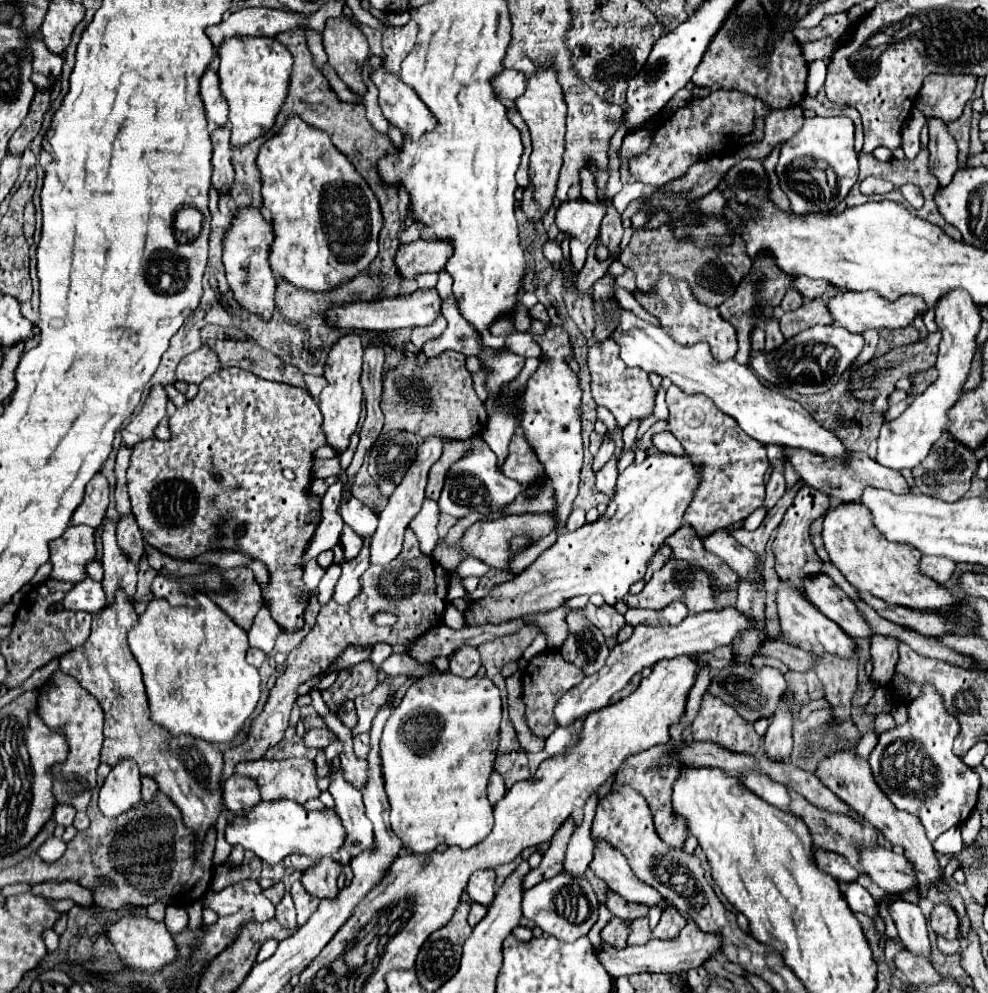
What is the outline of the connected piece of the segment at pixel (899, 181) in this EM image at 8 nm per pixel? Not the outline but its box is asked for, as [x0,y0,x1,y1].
[878,149,960,239]

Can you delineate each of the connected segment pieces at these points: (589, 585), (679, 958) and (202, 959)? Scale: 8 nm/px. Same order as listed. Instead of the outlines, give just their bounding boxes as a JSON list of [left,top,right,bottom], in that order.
[[464,453,698,625],[598,921,720,977],[188,881,274,975]]

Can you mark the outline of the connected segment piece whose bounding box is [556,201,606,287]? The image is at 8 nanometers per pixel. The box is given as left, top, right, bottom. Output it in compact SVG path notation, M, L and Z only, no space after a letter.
M568 201L558 207L556 227L560 233L570 237L569 261L572 270L576 273L574 279L569 279L564 283L566 287L576 282L580 269L583 268L584 261L586 261L586 249L598 237L600 221L604 219L605 213L606 207L602 203L592 205L588 201Z

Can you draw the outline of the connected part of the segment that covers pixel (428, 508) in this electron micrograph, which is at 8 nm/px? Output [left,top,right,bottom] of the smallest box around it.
[410,497,440,557]

